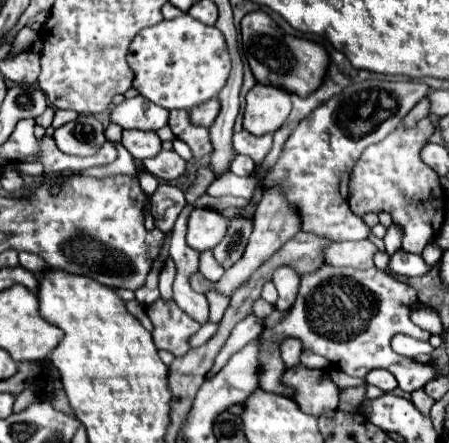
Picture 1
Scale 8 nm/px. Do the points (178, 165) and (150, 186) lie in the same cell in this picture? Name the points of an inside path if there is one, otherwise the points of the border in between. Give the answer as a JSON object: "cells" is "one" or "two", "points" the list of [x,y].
{"cells":"two","points":[[143,160],[146,172],[149,172],[151,175],[154,175],[160,181]]}

